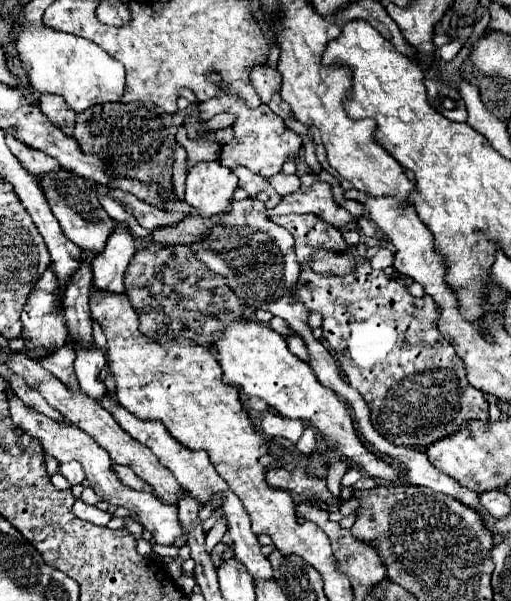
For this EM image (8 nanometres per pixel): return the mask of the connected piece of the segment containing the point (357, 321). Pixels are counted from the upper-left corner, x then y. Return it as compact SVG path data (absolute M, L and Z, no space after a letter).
M357 243L357 253L359 253L359 261L357 261L357 267L353 271L353 275L347 275L347 277L331 277L331 275L317 275L313 271L309 271L309 265L307 263L301 263L301 275L299 275L299 281L295 285L295 301L301 301L305 307L309 307L309 311L315 311L315 313L321 313L323 317L323 339L327 341L327 345L335 351L337 355L337 361L343 369L343 373L347 375L347 381L351 387L355 387L363 399L367 401L369 409L371 409L371 421L373 421L373 427L385 437L389 439L391 443L395 445L401 445L401 447L413 447L413 449L425 449L429 443L433 443L433 439L441 439L441 435L447 435L449 431L453 431L453 427L457 427L457 423L465 421L465 419L489 419L489 407L487 407L487 399L483 395L483 391L475 389L467 377L465 377L465 367L461 363L461 357L457 357L457 353L453 351L453 345L449 341L445 341L441 337L441 333L437 331L437 319L439 319L439 309L437 309L437 303L429 297L429 295L423 295L423 297L413 297L407 293L407 287L405 285L399 285L393 277L387 277L383 271L377 271L371 267L369 259L363 257L367 253L367 245L365 243Z

